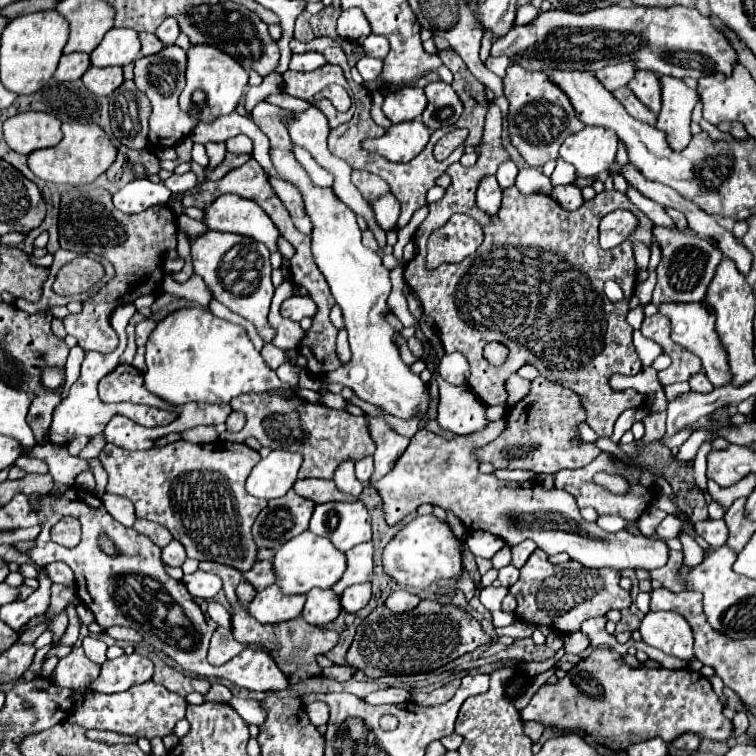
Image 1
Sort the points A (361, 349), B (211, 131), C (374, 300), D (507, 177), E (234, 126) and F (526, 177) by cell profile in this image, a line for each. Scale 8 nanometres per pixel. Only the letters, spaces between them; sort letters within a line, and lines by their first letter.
A C
B E
D
F

